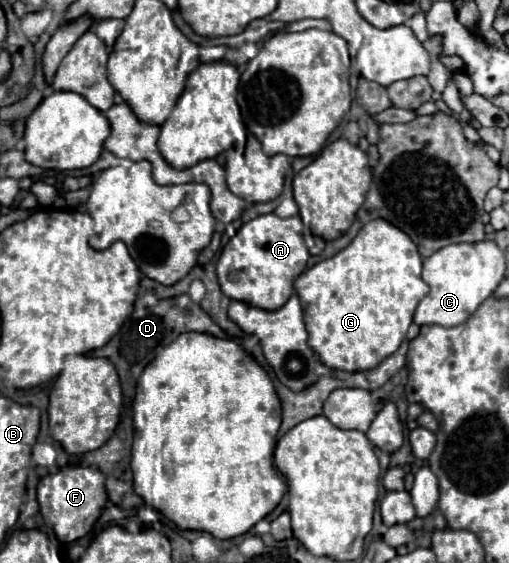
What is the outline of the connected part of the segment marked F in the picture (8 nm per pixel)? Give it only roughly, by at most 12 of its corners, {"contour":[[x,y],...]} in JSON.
{"contour":[[61,467],[37,487],[61,543],[85,537],[108,504],[105,475]]}

